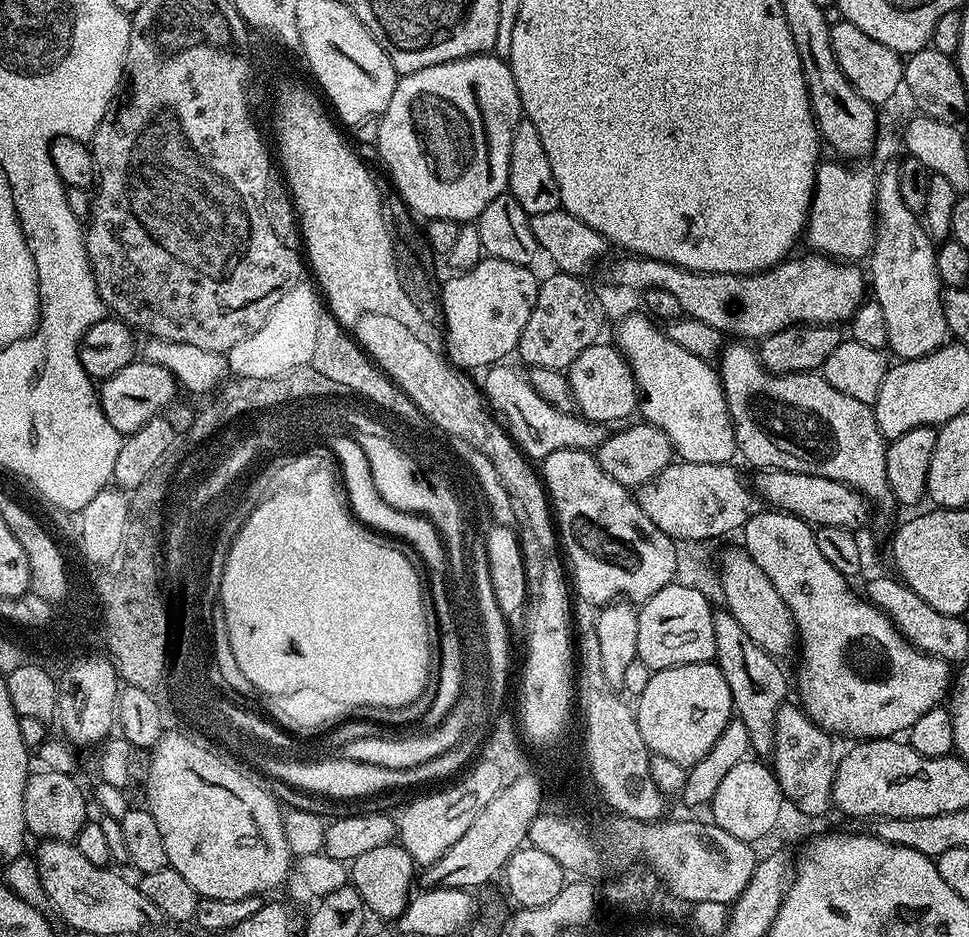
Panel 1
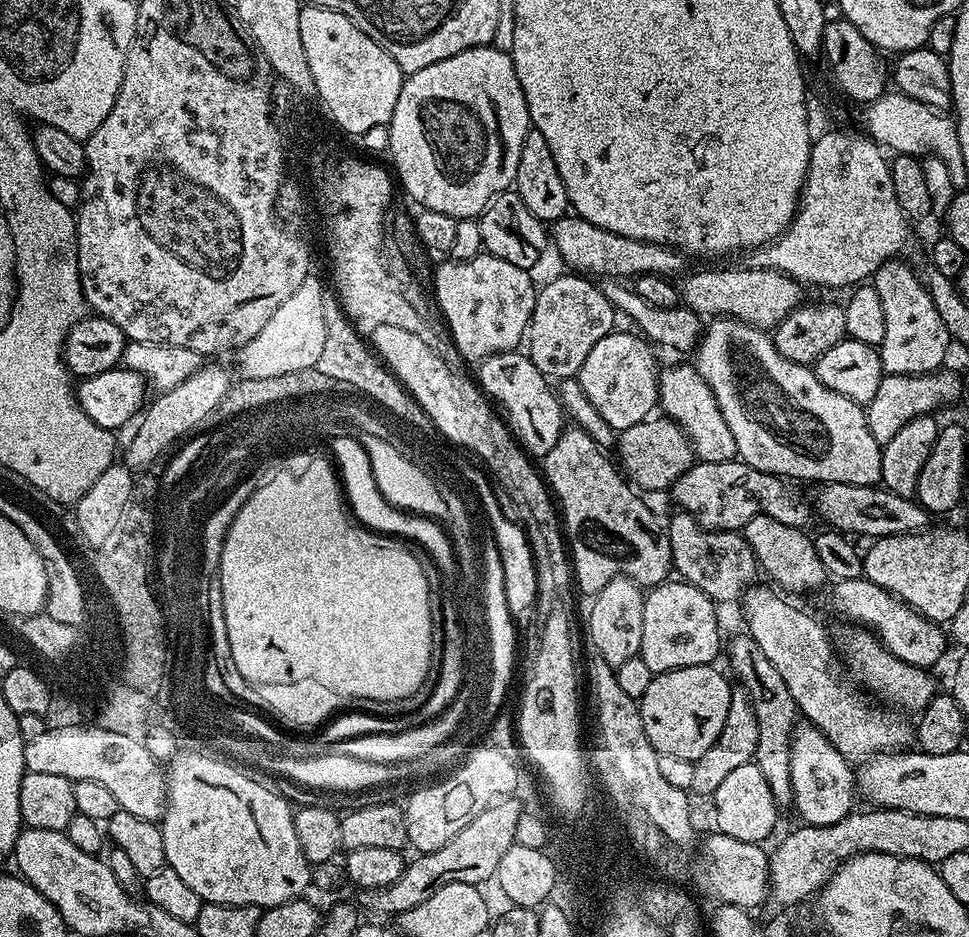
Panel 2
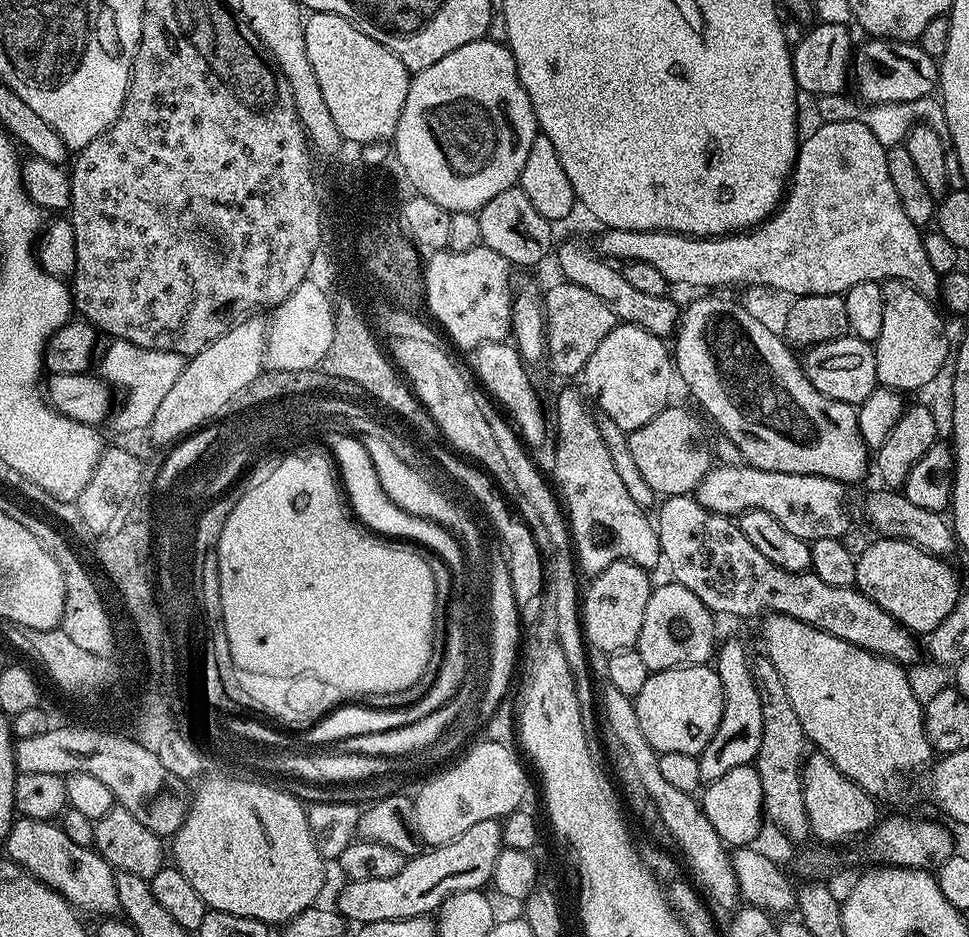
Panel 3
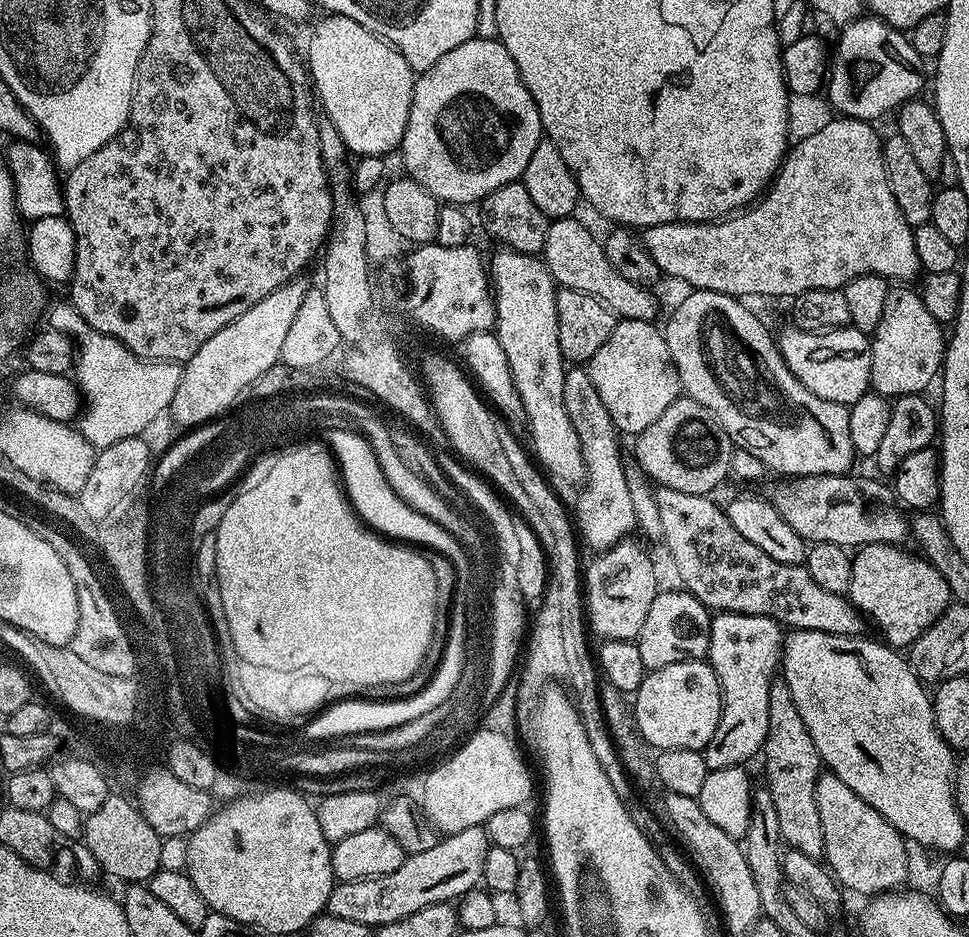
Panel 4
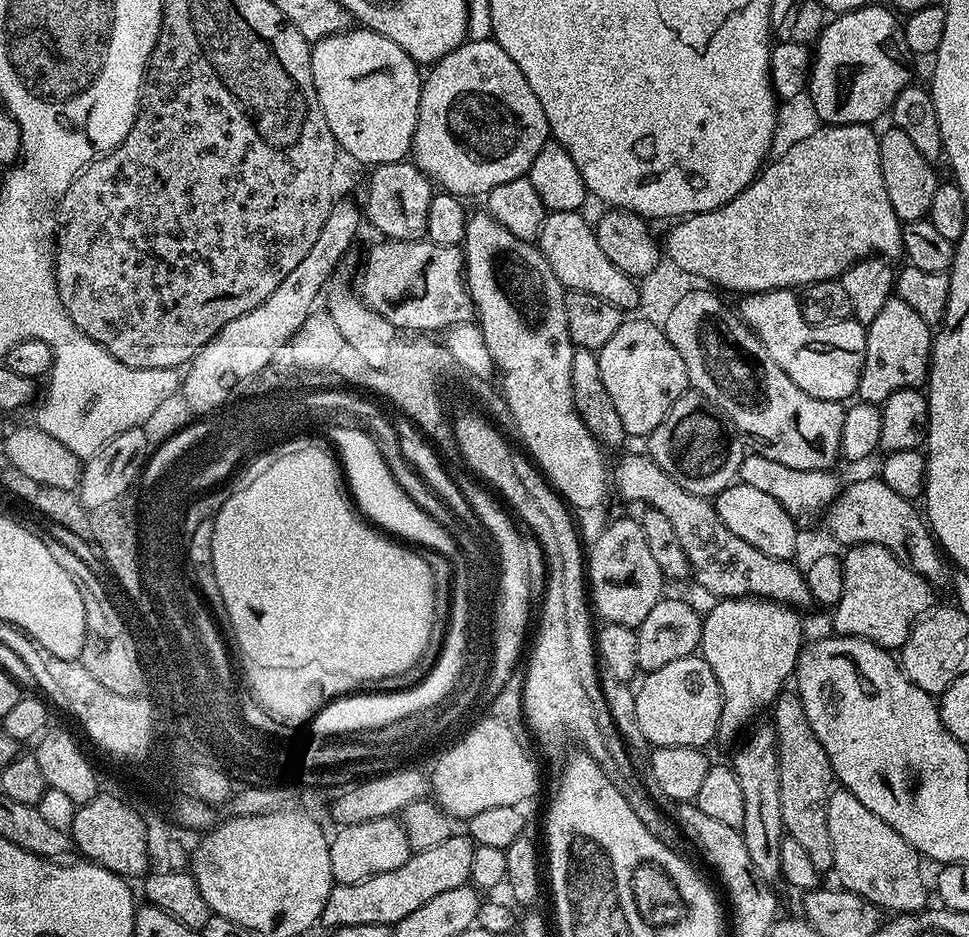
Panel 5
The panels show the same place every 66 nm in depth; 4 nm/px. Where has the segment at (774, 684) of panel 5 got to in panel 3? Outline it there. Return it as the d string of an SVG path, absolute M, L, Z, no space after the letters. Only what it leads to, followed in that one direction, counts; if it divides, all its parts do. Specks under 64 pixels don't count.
M728 640L725 644L723 641L715 653L714 667L722 682L724 705L718 730L714 730L714 738L706 742L698 757L698 770L705 785L723 778L729 770L752 764L758 754L758 746L762 746L762 702L758 698L758 686L752 677L747 646L740 640Z

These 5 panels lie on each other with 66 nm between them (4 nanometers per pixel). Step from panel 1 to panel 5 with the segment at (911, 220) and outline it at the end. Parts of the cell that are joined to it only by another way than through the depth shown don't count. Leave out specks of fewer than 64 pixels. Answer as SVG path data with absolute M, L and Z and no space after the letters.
M892 295L886 306L882 306L878 318L866 326L866 331L866 358L858 389L859 399L863 403L883 405L890 394L923 385L927 381L934 332L918 313L906 306L906 302Z

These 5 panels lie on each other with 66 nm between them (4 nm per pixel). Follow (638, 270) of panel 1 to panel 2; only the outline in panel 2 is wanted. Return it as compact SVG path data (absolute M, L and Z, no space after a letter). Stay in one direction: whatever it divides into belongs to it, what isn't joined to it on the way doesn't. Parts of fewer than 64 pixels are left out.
M753 266L753 268L714 268L706 272L690 272L683 277L684 281L679 281L680 298L683 307L694 310L702 318L729 316L755 328L772 330L794 309L801 307L805 299L803 298L805 289L797 280L772 268Z

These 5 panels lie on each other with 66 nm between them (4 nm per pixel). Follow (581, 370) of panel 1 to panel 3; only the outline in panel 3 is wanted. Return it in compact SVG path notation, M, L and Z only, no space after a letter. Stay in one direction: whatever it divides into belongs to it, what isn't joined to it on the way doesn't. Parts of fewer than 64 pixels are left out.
M617 323L616 327L602 338L598 350L590 354L582 380L588 383L587 391L596 395L599 411L622 426L626 433L646 426L650 418L669 407L674 381L674 356L661 337L650 334L633 324Z

